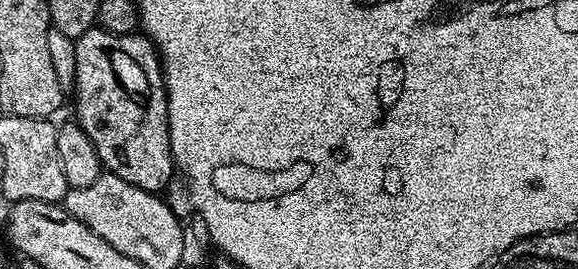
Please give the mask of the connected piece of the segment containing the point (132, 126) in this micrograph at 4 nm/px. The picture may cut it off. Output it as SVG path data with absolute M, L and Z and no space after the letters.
M96 25L75 40L76 77L75 115L78 125L85 129L97 157L110 174L137 185L137 189L163 193L173 175L169 117L167 116L167 86L163 84L163 64L154 43L142 33L114 35Z

